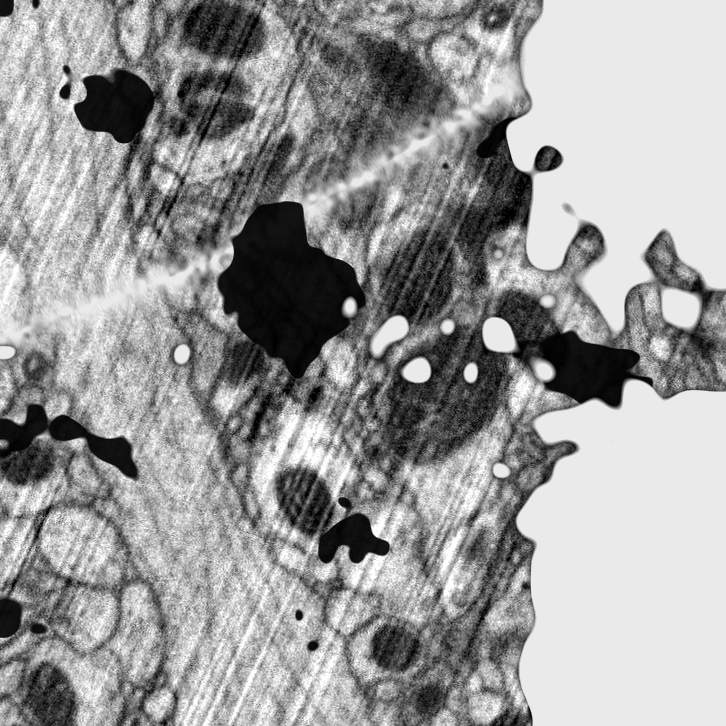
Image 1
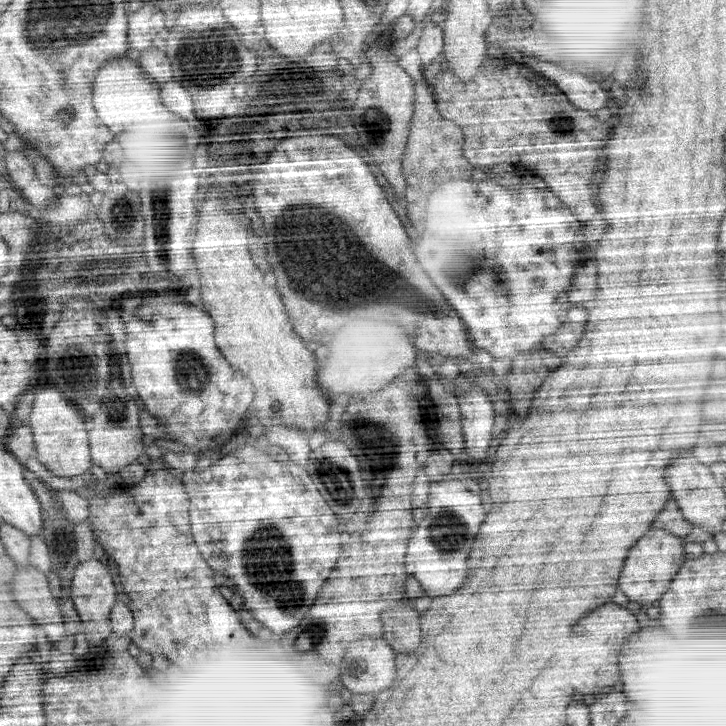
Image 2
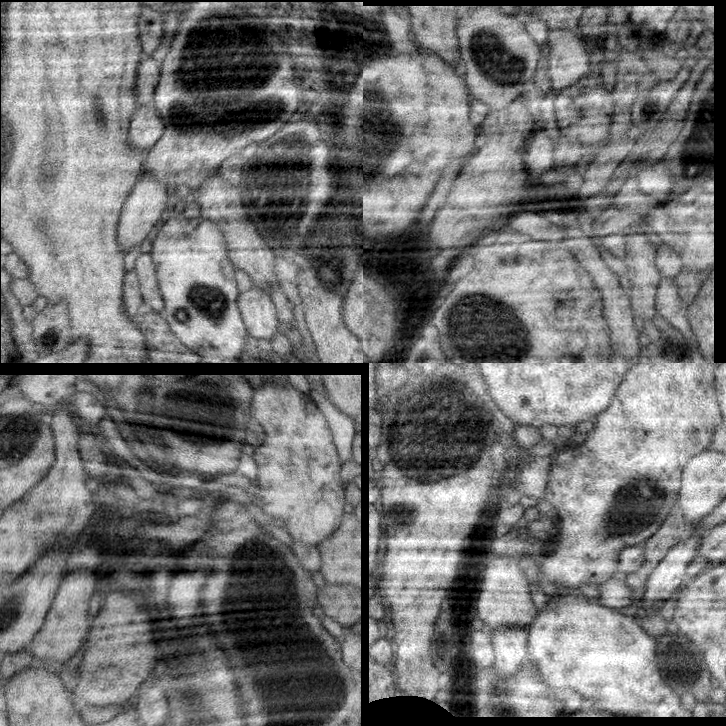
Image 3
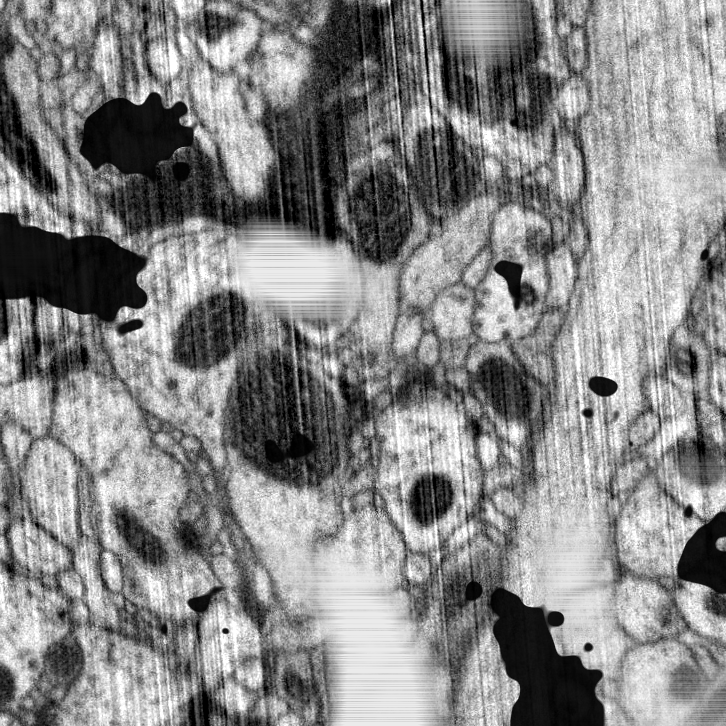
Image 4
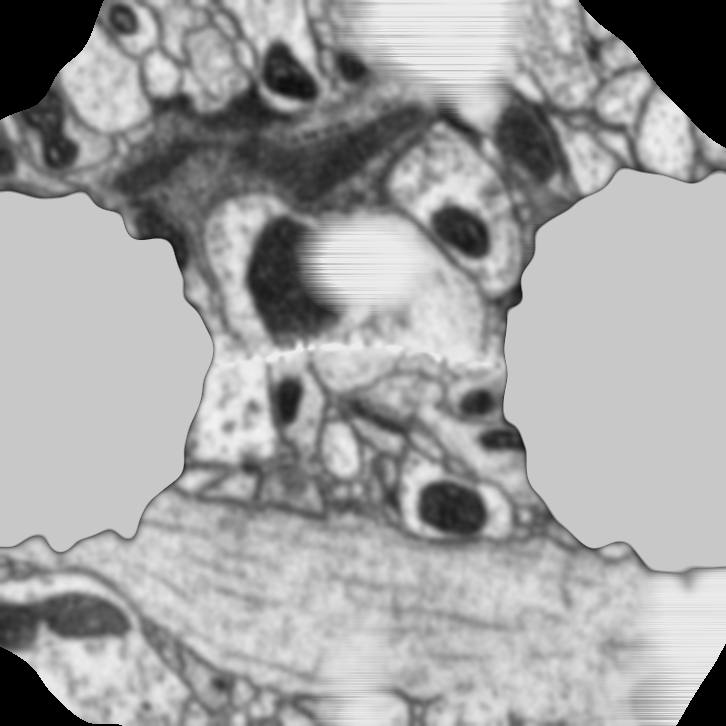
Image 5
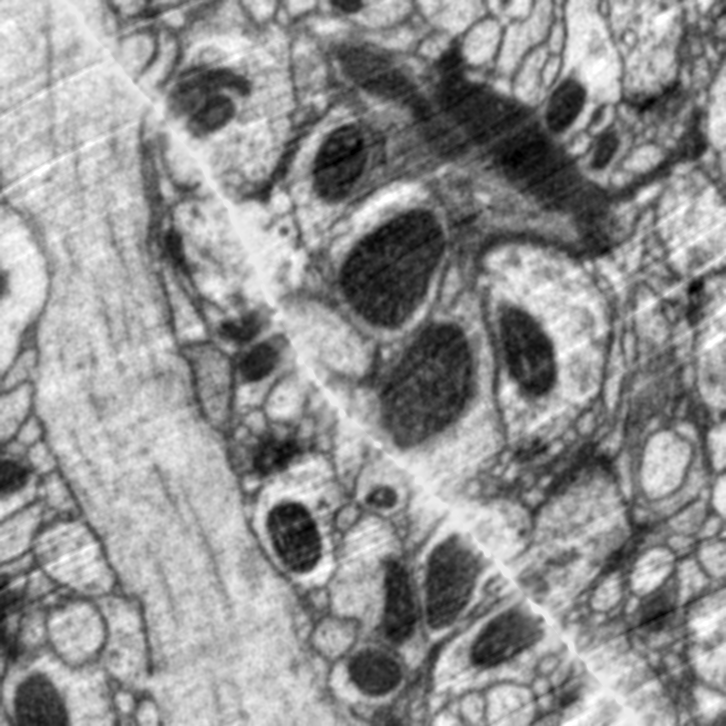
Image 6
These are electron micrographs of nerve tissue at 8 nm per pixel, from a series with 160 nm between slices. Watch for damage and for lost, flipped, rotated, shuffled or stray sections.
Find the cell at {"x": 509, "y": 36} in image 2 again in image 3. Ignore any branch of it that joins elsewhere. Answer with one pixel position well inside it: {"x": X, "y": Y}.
{"x": 147, "y": 129}

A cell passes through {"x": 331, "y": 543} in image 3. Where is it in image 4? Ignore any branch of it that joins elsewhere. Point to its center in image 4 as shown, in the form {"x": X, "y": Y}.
{"x": 364, "y": 557}

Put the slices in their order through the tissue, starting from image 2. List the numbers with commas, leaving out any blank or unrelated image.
2, 5, 6, 1, 4, 3

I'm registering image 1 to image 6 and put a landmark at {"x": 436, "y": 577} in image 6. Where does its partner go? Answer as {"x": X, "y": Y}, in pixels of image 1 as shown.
{"x": 449, "y": 553}

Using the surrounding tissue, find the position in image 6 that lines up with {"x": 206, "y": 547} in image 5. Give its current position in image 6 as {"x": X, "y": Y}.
{"x": 118, "y": 332}

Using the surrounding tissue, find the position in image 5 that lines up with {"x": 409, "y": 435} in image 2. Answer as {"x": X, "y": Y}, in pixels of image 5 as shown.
{"x": 403, "y": 428}

